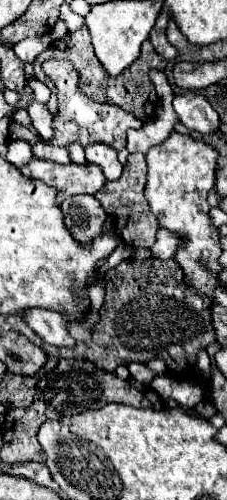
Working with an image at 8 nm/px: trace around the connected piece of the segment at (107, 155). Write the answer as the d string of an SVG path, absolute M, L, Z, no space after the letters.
M103 143L87 145L85 147L85 157L87 157L89 163L99 165L103 169L103 175L107 177L107 181L115 181L123 171L123 165L117 159L117 151L103 145Z

